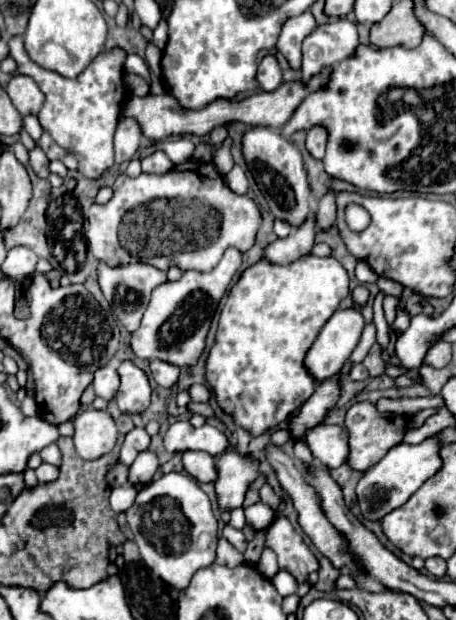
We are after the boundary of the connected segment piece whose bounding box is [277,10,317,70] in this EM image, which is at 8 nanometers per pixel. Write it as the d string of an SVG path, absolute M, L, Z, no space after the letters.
M311 10L303 12L301 16L289 18L283 24L283 30L277 40L277 50L287 58L293 70L301 68L301 44L303 40L317 28L317 22L311 14Z

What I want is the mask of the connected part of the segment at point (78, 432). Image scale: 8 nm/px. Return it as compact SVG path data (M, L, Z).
M87 408L73 418L75 450L83 460L97 460L117 442L117 426L107 410Z

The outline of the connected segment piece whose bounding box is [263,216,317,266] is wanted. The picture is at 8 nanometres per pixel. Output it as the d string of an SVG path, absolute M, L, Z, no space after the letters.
M309 216L309 220L305 220L301 228L295 228L285 240L275 240L269 246L265 246L263 258L267 258L271 264L281 264L281 266L291 264L311 252L315 244L315 234L317 234L315 220L313 216Z

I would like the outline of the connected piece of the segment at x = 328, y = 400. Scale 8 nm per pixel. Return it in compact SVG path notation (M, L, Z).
M335 374L327 380L321 380L315 394L299 408L299 414L291 418L287 428L271 432L271 446L281 448L291 440L305 440L307 430L323 424L329 410L337 404L341 396L341 376Z

